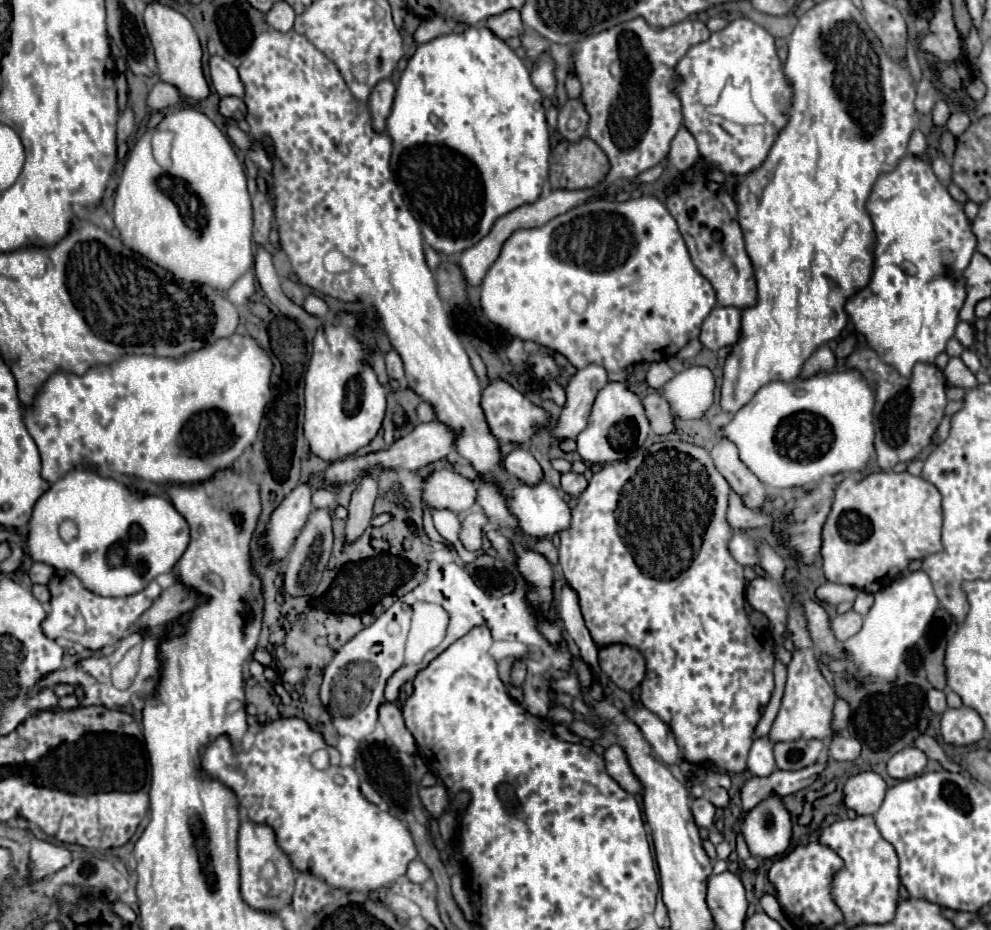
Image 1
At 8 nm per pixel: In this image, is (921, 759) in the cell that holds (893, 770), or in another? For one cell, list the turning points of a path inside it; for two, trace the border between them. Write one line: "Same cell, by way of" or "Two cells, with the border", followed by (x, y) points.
Same cell, by way of (906, 759)

